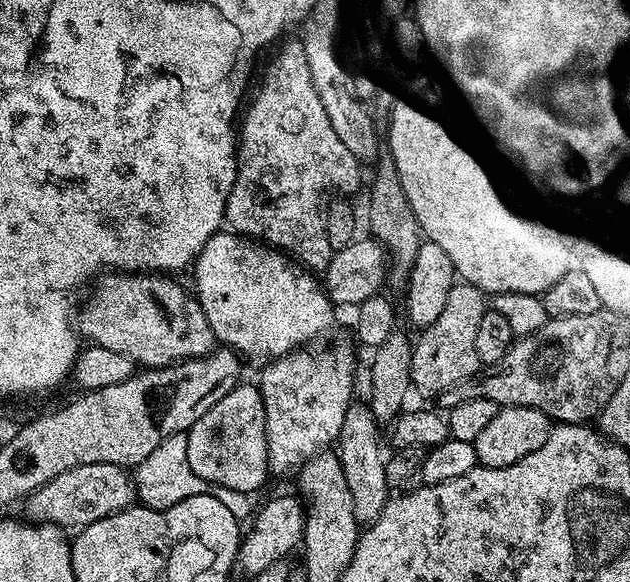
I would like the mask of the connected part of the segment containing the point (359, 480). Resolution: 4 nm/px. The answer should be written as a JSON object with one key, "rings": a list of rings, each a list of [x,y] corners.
{"rings":[[[351,404],[336,442],[336,449],[339,453],[337,456],[340,458],[340,470],[346,484],[346,496],[351,514],[358,527],[371,525],[384,511],[388,500],[388,486],[384,475],[386,462],[383,454],[378,454],[377,424],[379,425],[379,422],[371,413],[369,404]]]}

